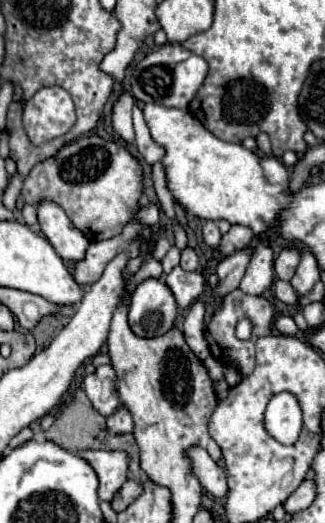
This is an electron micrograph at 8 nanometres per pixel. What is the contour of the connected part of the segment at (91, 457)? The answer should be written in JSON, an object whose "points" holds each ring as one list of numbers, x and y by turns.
{"points":[[85,450,77,452,83,460,91,464,99,478,99,498,111,502,115,492,125,484,127,480,127,454,125,452,109,452,109,450]]}

